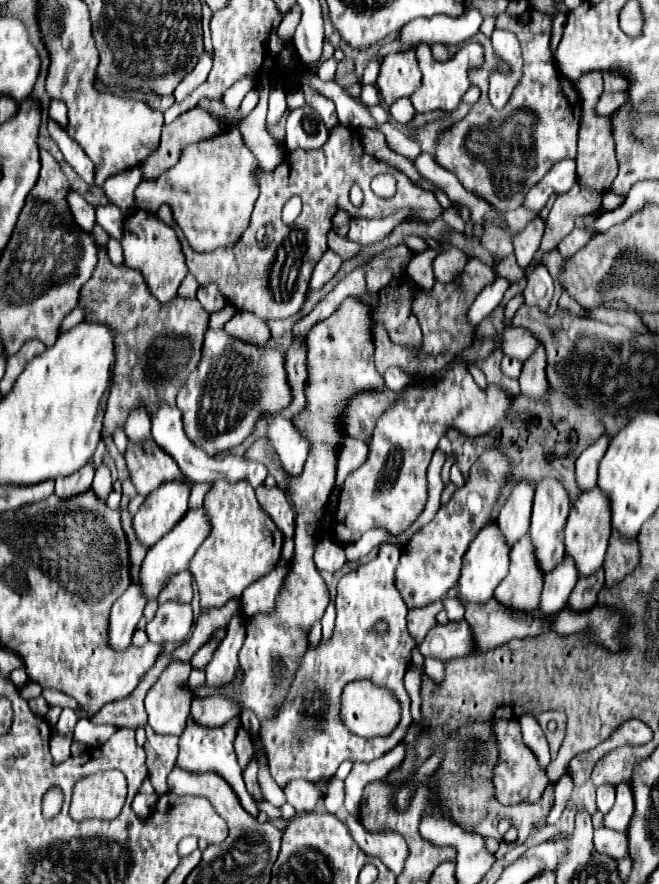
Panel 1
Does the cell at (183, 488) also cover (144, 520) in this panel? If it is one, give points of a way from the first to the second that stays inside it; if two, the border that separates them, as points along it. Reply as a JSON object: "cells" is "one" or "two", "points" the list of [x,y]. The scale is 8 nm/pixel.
{"cells":"one","points":[[163,505]]}

